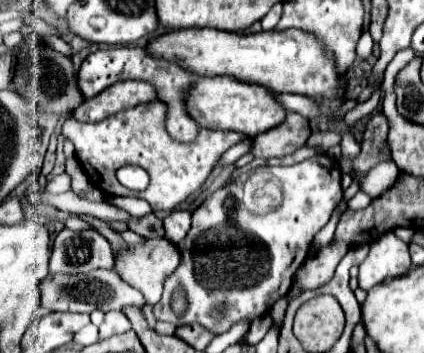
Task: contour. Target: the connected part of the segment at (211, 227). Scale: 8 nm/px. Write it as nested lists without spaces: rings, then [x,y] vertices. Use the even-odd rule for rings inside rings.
[[[320,154],[288,168],[260,166],[258,172],[254,174],[268,174],[268,182],[266,182],[268,188],[260,186],[260,180],[258,184],[254,180],[254,194],[250,194],[250,190],[246,188],[246,178],[240,178],[238,182],[226,184],[224,188],[216,190],[200,208],[194,210],[192,228],[188,236],[178,244],[182,254],[180,266],[174,270],[172,276],[168,276],[168,282],[164,284],[162,300],[154,306],[154,316],[158,320],[172,322],[176,326],[188,322],[200,322],[208,330],[222,334],[240,318],[246,316],[256,318],[266,314],[278,298],[288,294],[296,270],[302,266],[302,262],[310,252],[312,238],[322,226],[326,226],[332,210],[342,200],[342,188],[340,188],[342,172],[332,158]],[[176,290],[182,290],[186,296],[188,308],[184,314],[174,314],[174,310],[170,308]],[[218,302],[226,306],[222,314],[214,314]]]

